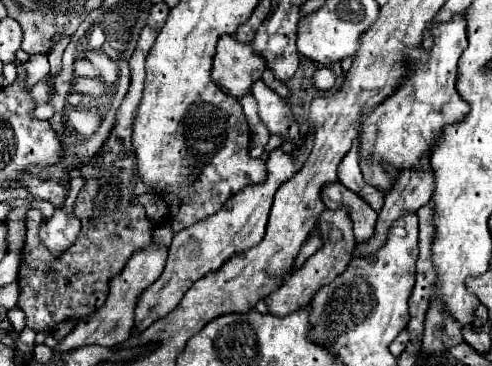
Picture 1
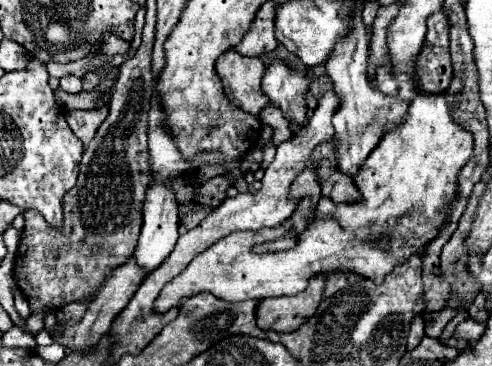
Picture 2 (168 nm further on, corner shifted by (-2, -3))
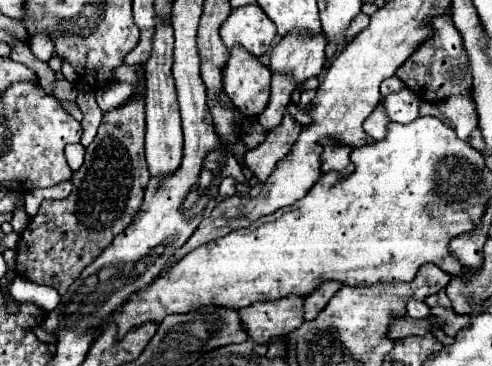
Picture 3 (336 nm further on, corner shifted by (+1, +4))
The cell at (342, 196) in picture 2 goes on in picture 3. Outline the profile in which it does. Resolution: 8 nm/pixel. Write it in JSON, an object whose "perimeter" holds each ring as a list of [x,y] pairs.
{"perimeter":[[[325,145],[321,153],[321,171],[339,171],[341,175],[349,175],[355,165],[349,159],[353,147],[347,145]]]}

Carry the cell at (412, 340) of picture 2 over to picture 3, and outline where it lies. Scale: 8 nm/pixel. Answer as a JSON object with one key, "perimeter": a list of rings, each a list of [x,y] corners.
{"perimeter":[[[409,299],[409,301],[407,301],[407,313],[409,313],[413,319],[425,319],[425,317],[429,315],[429,307],[427,307],[423,301]]]}

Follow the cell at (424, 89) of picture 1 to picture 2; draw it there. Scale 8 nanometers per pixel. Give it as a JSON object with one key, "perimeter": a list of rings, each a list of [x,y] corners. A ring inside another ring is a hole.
{"perimeter":[[[418,92],[418,96],[416,96],[416,98],[414,98],[414,100],[410,102],[410,106],[408,106],[408,112],[406,112],[406,118],[404,118],[404,120],[402,120],[402,122],[400,122],[400,124],[398,124],[396,128],[392,128],[392,130],[388,130],[388,132],[386,132],[386,134],[382,136],[382,140],[378,142],[378,146],[376,146],[376,148],[374,148],[374,150],[370,152],[370,156],[368,156],[368,158],[366,158],[366,162],[362,164],[362,168],[360,168],[360,174],[358,174],[358,176],[354,178],[354,182],[356,182],[356,186],[360,188],[360,194],[362,194],[362,202],[360,202],[360,204],[334,204],[332,200],[328,200],[328,198],[324,198],[324,196],[322,196],[322,198],[320,198],[320,202],[318,202],[318,206],[316,206],[316,212],[312,212],[312,214],[310,214],[310,210],[308,210],[308,202],[304,200],[304,202],[302,202],[302,210],[300,210],[300,206],[298,206],[298,208],[296,208],[296,212],[294,212],[294,214],[290,216],[290,220],[286,220],[286,222],[284,222],[284,224],[282,224],[280,228],[272,228],[272,230],[270,230],[270,228],[266,228],[266,230],[260,230],[260,232],[236,232],[236,234],[232,234],[232,236],[226,236],[224,240],[220,240],[220,242],[216,242],[216,244],[214,244],[212,248],[208,248],[208,250],[204,250],[202,254],[198,254],[198,256],[196,256],[196,258],[194,258],[194,260],[192,260],[192,262],[188,264],[188,268],[186,268],[186,270],[184,270],[184,272],[182,272],[180,276],[176,276],[176,280],[172,280],[172,282],[170,282],[170,284],[168,284],[168,286],[166,286],[166,288],[164,288],[162,292],[160,292],[160,296],[158,296],[158,300],[156,300],[156,312],[166,312],[166,310],[170,310],[172,306],[180,306],[180,304],[182,304],[182,298],[190,298],[190,296],[194,296],[194,294],[198,294],[198,292],[212,292],[214,296],[218,296],[218,298],[222,298],[222,300],[228,300],[228,302],[240,302],[240,300],[252,300],[252,298],[256,298],[256,300],[260,300],[260,298],[272,298],[272,296],[292,296],[292,294],[298,294],[298,292],[302,292],[302,290],[304,290],[304,288],[308,286],[308,278],[310,278],[310,276],[314,276],[314,274],[328,274],[328,272],[334,272],[334,270],[344,270],[344,268],[348,268],[348,270],[352,270],[352,272],[358,272],[358,274],[362,274],[362,276],[366,276],[366,278],[370,278],[370,280],[374,280],[376,284],[380,284],[380,282],[384,280],[384,276],[386,276],[386,272],[390,272],[390,270],[392,270],[392,268],[394,268],[394,266],[396,266],[398,262],[404,262],[404,260],[406,260],[408,256],[410,256],[410,252],[412,252],[412,250],[420,254],[420,252],[422,252],[422,248],[424,248],[424,244],[426,244],[428,240],[432,240],[432,238],[436,236],[436,232],[438,232],[438,228],[440,228],[440,226],[444,224],[444,220],[446,220],[446,214],[444,214],[444,212],[446,212],[446,210],[444,210],[446,206],[444,206],[444,204],[450,204],[450,202],[452,202],[452,200],[456,198],[456,176],[458,176],[458,172],[460,172],[460,168],[462,168],[462,166],[464,166],[464,164],[466,164],[466,162],[468,162],[468,160],[472,158],[472,140],[474,140],[474,136],[472,136],[472,132],[468,132],[468,130],[466,130],[464,126],[460,126],[460,124],[458,124],[458,122],[454,120],[454,116],[452,116],[452,106],[448,104],[448,98],[450,98],[450,96],[448,96],[448,92],[440,92],[440,94],[426,94],[426,92]],[[410,214],[416,214],[416,216],[418,216],[418,220],[400,220],[400,218],[404,218],[404,216],[410,216]],[[290,224],[294,224],[294,226],[296,226],[296,232],[300,232],[300,230],[302,230],[302,232],[298,234],[298,236],[300,236],[300,240],[298,240],[298,244],[296,244],[296,248],[292,248],[292,250],[284,250],[284,252],[272,252],[272,254],[254,254],[254,252],[250,250],[250,248],[252,248],[254,244],[260,244],[260,242],[266,242],[266,240],[274,240],[276,236],[282,236],[282,232],[284,232],[284,230],[286,230],[286,228],[288,228]],[[384,234],[388,234],[388,236],[390,236],[390,242],[392,242],[392,248],[390,248],[390,252],[382,252],[380,248],[376,248],[376,246],[372,246],[372,244],[368,244],[368,242],[370,242],[372,238],[378,238],[378,236],[384,236]]]}

